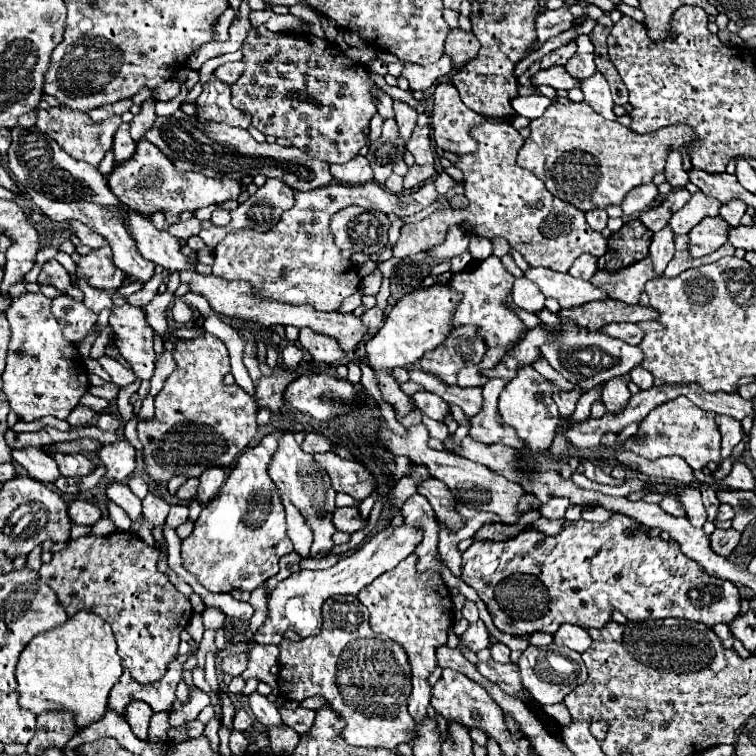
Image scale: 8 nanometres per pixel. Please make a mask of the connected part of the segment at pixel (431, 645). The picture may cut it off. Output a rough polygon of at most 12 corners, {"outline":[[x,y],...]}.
{"outline":[[410,554],[358,592],[376,634],[412,666],[414,738],[428,676],[452,626],[452,596]]}

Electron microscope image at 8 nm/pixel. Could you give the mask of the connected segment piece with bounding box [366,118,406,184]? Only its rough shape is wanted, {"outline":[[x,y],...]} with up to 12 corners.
{"outline":[[384,120],[382,136],[366,154],[376,182],[384,184],[406,146],[396,120]]}

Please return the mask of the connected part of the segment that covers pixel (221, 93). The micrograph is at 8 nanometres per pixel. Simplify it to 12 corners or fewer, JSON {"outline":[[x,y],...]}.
{"outline":[[204,84],[196,100],[196,120],[242,128],[250,116],[230,104],[230,86]]}

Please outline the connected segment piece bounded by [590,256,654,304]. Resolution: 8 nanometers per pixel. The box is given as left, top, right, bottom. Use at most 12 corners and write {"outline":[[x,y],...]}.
{"outline":[[652,260],[618,272],[598,270],[592,284],[610,298],[636,304],[644,284],[654,278]]}

